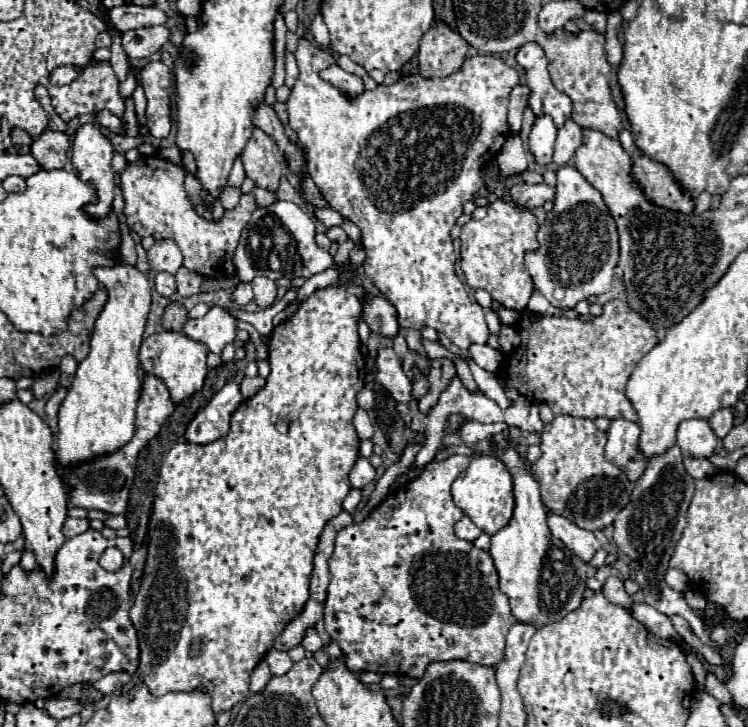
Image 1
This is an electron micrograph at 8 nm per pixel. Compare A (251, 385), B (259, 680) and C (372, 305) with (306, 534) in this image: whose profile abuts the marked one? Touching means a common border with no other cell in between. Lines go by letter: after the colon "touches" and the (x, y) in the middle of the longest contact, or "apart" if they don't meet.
A: touches (258, 390)
B: touches (251, 673)
C: touches (361, 308)

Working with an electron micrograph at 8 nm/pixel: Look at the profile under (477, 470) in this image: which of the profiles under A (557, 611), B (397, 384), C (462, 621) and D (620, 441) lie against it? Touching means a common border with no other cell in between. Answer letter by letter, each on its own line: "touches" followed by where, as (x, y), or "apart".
A: touches (512, 492)
B: apart
C: touches (453, 483)
D: apart

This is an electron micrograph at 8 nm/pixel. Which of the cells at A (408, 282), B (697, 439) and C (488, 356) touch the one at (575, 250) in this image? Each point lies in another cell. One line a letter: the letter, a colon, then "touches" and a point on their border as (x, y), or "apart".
A: apart
B: apart
C: apart

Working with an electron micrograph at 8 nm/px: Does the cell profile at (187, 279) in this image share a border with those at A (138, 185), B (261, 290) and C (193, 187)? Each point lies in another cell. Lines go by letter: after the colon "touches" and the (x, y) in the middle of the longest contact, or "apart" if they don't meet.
A: touches (194, 270)
B: apart
C: apart

